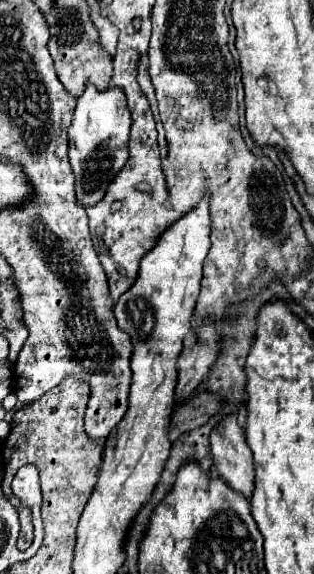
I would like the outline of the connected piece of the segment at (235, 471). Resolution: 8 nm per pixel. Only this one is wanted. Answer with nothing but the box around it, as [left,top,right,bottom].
[211,413,255,499]

